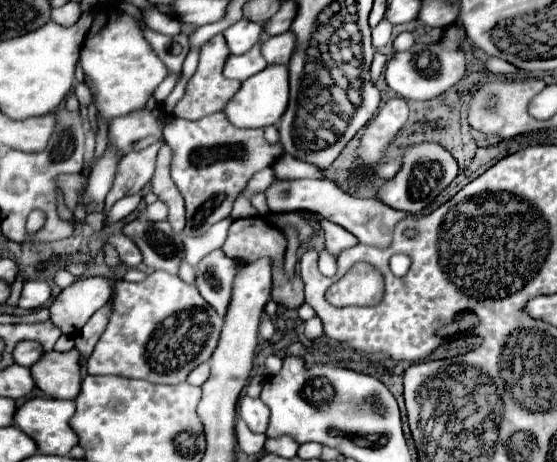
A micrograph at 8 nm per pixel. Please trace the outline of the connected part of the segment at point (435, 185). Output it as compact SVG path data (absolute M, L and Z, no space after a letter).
M420 142L412 144L406 148L402 156L402 166L396 172L394 178L382 182L376 190L376 198L380 202L386 202L394 210L404 210L404 212L420 212L424 210L432 198L436 198L456 176L460 168L450 150L446 150L438 142Z

